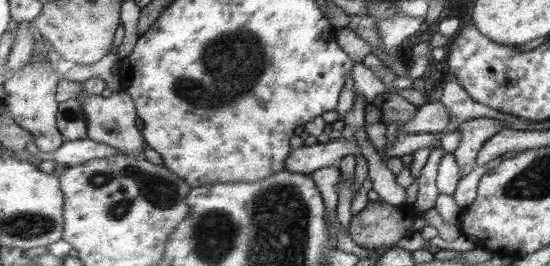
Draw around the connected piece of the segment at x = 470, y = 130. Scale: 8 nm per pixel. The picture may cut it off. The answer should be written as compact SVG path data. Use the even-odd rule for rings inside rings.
M483 116L464 121L458 126L460 143L454 149L452 156L460 170L459 179L469 174L474 168L474 162L483 141L492 137L502 127L504 127L503 122Z

